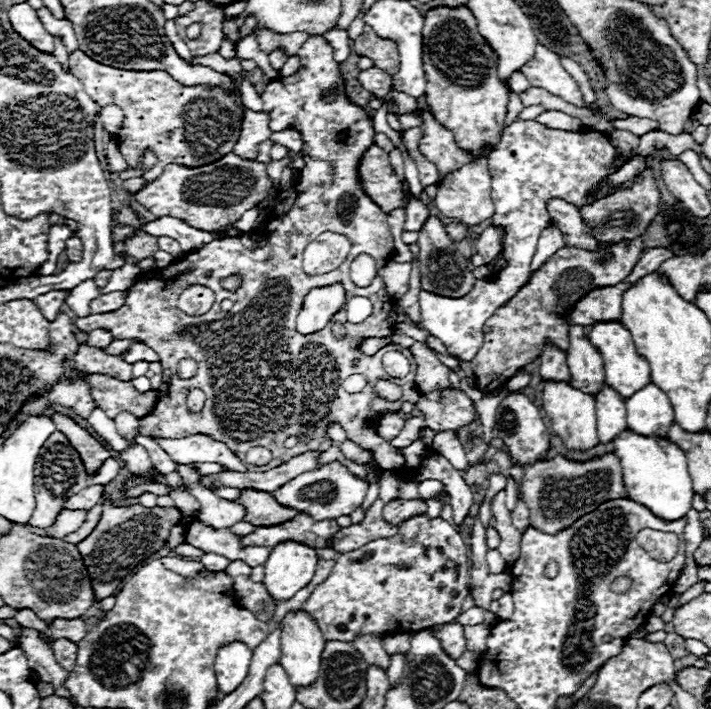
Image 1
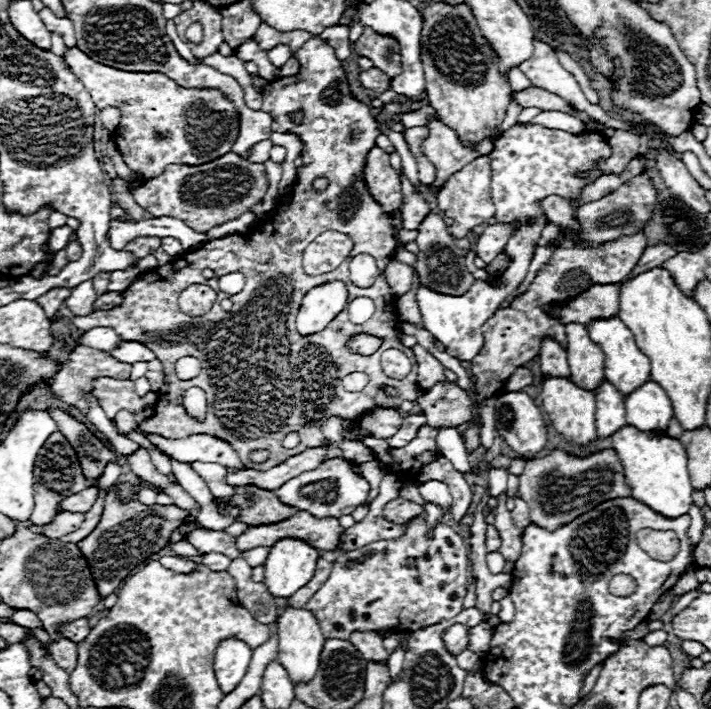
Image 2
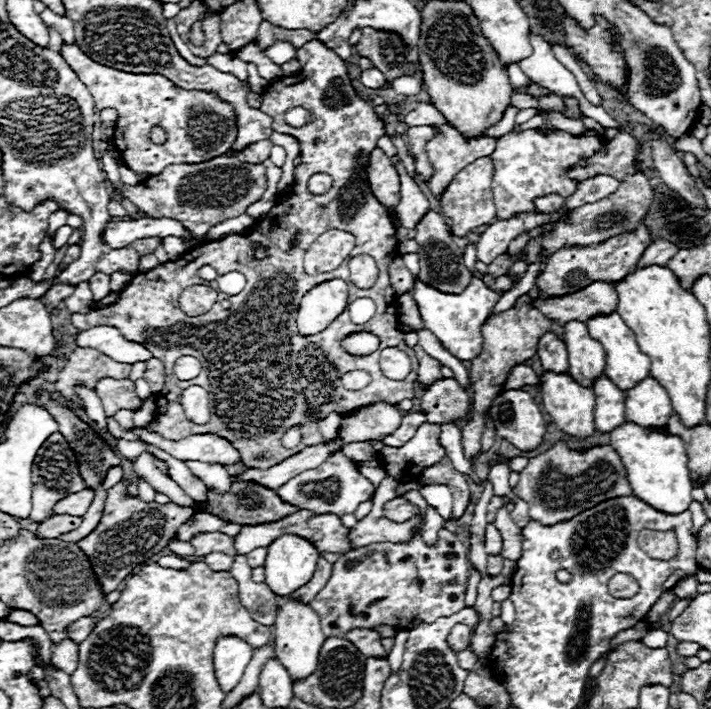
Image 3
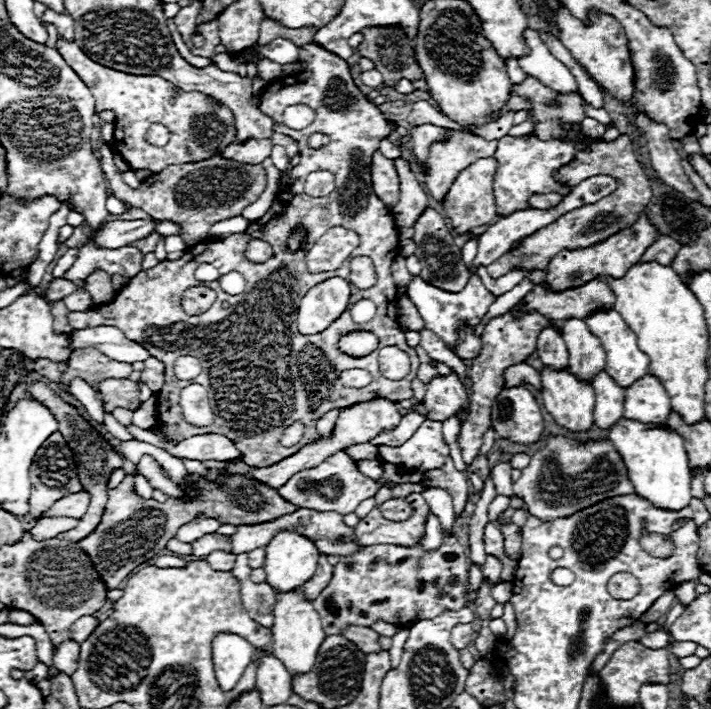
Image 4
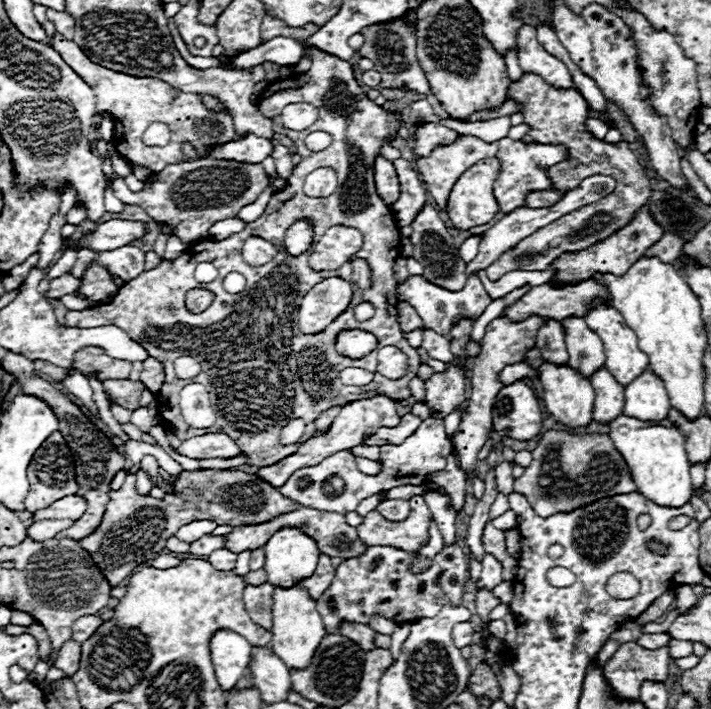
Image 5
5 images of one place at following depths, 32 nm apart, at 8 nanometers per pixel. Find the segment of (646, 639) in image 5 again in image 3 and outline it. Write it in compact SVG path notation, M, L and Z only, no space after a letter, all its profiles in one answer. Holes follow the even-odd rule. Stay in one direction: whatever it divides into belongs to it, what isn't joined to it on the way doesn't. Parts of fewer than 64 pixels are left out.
M650 630L642 638L642 642L650 648L662 648L662 646L666 646L666 640L668 640L668 632L664 632L664 630Z

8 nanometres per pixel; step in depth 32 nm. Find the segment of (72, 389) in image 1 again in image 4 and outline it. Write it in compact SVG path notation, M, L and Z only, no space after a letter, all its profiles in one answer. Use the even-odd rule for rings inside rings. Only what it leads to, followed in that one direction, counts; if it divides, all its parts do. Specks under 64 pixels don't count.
M78 348L72 352L66 372L60 378L60 388L68 392L68 384L80 376L84 378L90 386L104 380L104 378L125 379L132 372L130 364L110 360L96 348Z

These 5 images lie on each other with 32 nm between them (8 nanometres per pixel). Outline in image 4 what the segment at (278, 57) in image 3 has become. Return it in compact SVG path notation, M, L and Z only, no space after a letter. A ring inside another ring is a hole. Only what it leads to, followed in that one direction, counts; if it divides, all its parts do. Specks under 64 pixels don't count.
M276 38L272 44L258 48L258 54L260 54L260 56L266 56L266 58L272 60L272 62L286 64L286 62L298 60L298 50L300 50L300 48L294 46L290 40Z

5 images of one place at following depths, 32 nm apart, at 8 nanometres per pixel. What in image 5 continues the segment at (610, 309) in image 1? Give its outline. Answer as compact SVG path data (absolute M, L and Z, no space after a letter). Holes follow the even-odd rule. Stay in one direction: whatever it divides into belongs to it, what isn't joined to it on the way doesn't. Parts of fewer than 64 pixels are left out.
M586 280L582 284L566 288L554 288L552 284L542 284L528 290L516 304L506 308L504 314L510 316L510 320L522 320L522 316L532 316L532 314L564 320L570 316L586 316L590 300L594 298L602 298L610 304L608 288L594 280Z

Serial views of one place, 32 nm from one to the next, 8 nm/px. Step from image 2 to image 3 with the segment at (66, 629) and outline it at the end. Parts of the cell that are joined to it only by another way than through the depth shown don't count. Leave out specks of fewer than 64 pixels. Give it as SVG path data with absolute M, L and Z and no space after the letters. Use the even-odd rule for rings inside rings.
M84 616L82 620L72 622L72 624L66 628L66 632L68 632L68 638L70 638L70 640L74 640L74 642L80 644L82 640L86 640L86 636L92 632L92 628L94 628L92 618L90 618L90 616Z

